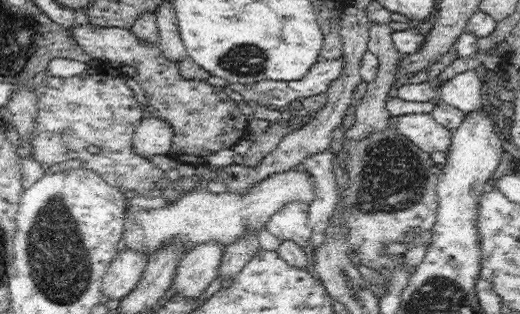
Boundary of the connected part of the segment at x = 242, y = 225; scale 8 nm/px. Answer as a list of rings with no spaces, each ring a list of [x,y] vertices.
[[[287,170],[276,173],[257,182],[247,194],[230,192],[211,193],[206,188],[193,189],[182,193],[182,197],[167,203],[164,207],[139,209],[124,215],[125,225],[123,239],[127,249],[145,251],[150,255],[163,243],[183,242],[187,252],[193,245],[205,242],[219,242],[223,246],[233,244],[245,234],[256,234],[266,227],[268,220],[289,202],[297,200],[311,204],[317,198],[313,177],[305,170]]]

